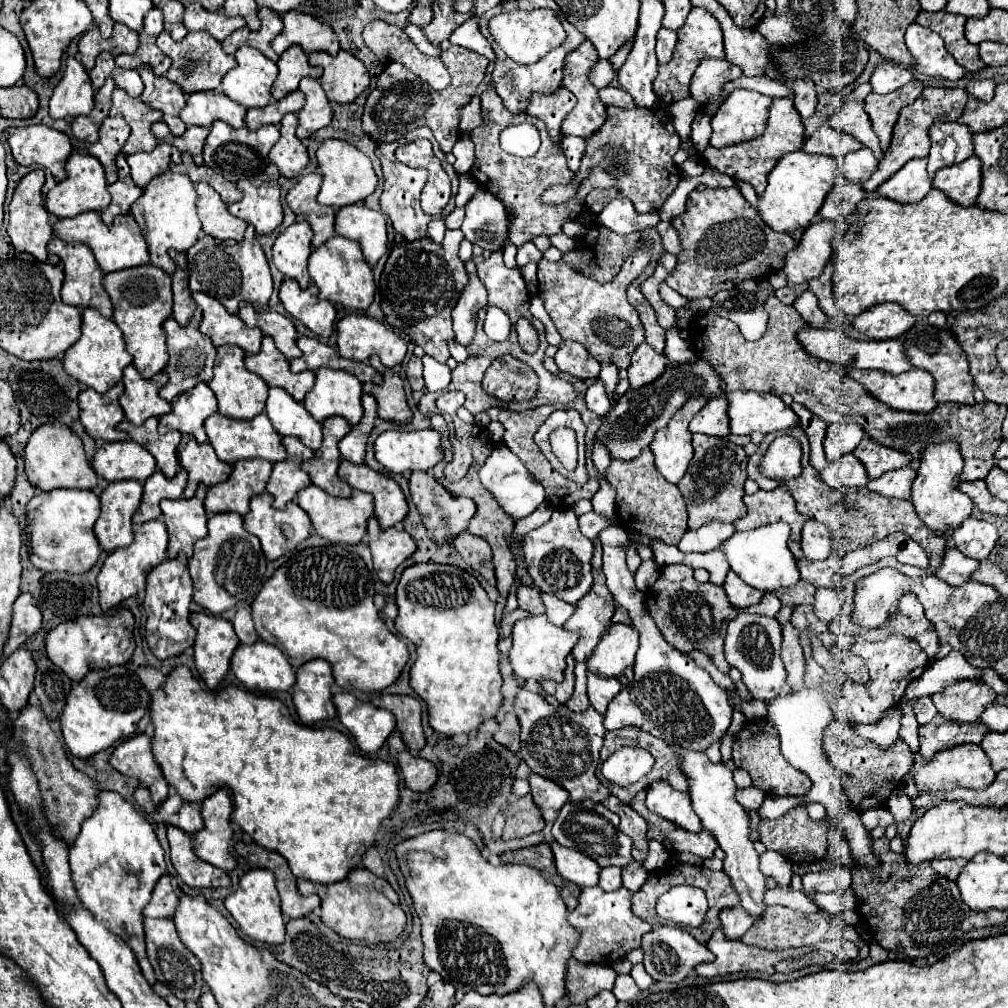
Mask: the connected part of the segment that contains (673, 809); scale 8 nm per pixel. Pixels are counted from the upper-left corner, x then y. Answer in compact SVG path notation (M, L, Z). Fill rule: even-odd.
M656 781L650 785L646 795L646 807L686 831L702 831L702 823L690 805L690 795L672 789L666 781Z

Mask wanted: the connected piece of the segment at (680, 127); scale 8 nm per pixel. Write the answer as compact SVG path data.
M690 97L684 99L684 101L676 101L670 107L672 125L674 125L674 129L676 129L676 133L680 135L682 141L686 141L690 137L690 125L692 125L698 111L700 111L700 105L696 101L692 101Z

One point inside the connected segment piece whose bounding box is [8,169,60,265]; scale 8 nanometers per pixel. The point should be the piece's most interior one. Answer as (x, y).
(29, 228)

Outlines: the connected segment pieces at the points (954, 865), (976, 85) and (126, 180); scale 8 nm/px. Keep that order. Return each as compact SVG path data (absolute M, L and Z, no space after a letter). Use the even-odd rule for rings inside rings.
M934 859L932 861L932 867L940 875L944 875L946 879L952 879L952 881L958 877L958 873L962 871L964 865L966 865L966 859Z
M970 79L968 85L966 85L966 91L968 91L972 97L980 99L980 101L990 101L992 95L994 95L994 83L988 81L988 79L984 79L984 81Z
M122 153L116 157L116 165L118 165L118 181L108 187L108 191L112 195L112 203L102 211L102 221L106 225L110 225L116 215L130 213L130 205L144 193L140 187L136 187L132 183L130 167Z

